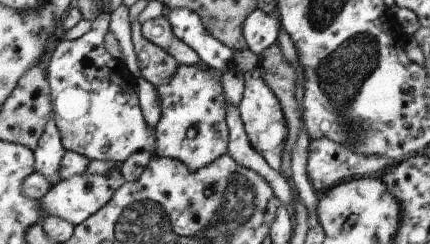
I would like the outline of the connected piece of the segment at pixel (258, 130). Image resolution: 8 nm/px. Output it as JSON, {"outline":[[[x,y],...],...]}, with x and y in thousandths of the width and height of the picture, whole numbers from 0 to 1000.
{"outline":[[[609,279],[570,295],[565,307],[563,402],[553,418],[553,459],[581,598],[619,660],[619,672],[651,709],[653,631],[665,566],[665,500],[651,426],[609,316]]]}

